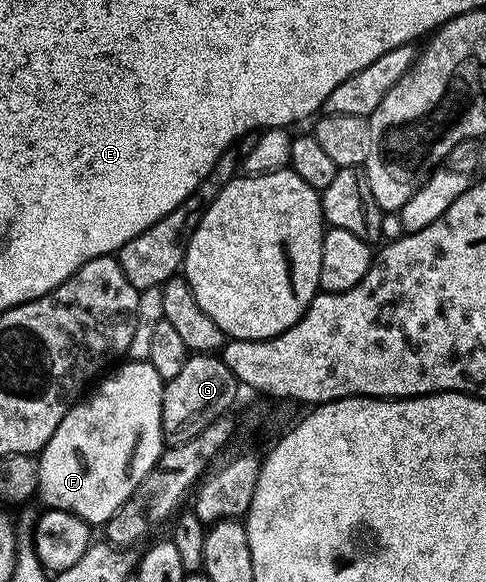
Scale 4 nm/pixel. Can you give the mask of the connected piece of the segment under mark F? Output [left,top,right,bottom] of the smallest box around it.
[38,360,166,526]

